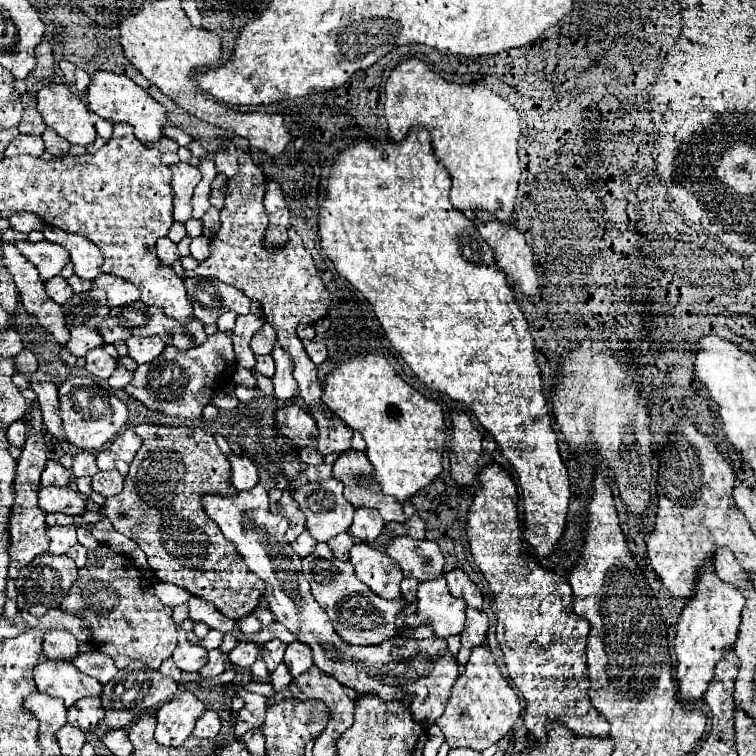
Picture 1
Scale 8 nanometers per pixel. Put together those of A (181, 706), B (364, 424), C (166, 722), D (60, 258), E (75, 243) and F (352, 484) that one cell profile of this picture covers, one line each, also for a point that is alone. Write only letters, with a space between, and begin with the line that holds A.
A C
B
D
E
F

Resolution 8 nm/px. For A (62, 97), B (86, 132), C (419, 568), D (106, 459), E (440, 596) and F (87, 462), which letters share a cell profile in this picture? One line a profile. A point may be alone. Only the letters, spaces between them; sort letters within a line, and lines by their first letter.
A B
C
D
E
F

